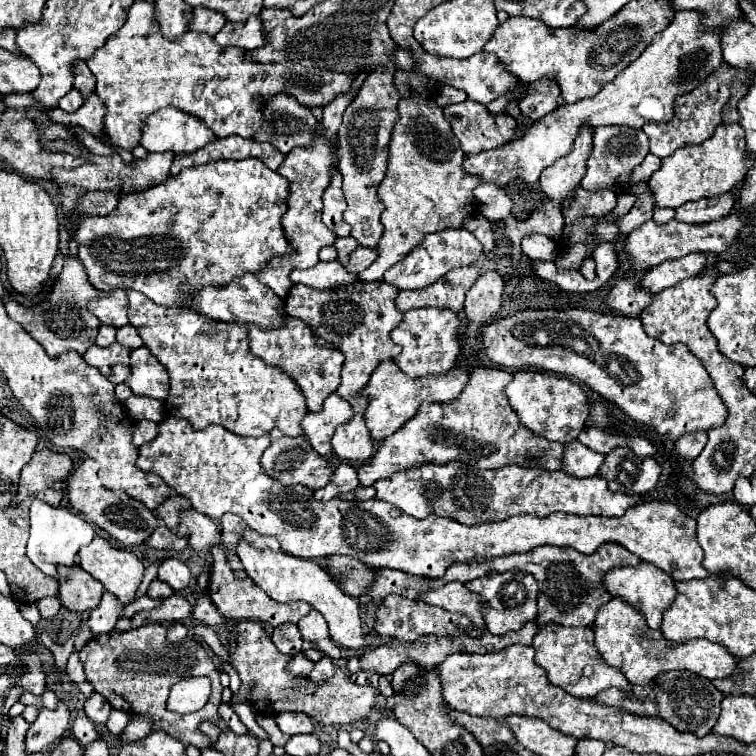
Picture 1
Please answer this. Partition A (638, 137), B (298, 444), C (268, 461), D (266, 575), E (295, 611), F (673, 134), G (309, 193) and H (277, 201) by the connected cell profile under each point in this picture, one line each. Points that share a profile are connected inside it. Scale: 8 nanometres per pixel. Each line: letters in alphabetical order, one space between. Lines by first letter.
A
B C
D
E
F
G
H

